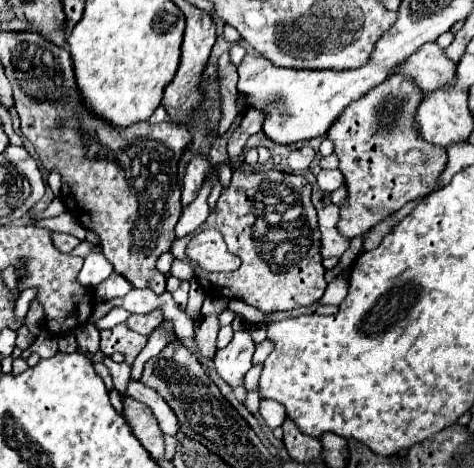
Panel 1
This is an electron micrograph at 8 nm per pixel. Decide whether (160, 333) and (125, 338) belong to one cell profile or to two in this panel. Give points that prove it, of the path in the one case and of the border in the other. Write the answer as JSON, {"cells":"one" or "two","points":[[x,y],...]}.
{"cells":"two","points":[[131,366],[133,365],[133,362],[135,361],[137,356],[146,346],[149,339],[148,336]]}

